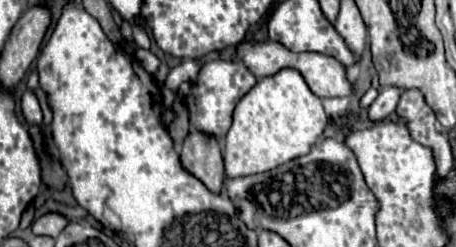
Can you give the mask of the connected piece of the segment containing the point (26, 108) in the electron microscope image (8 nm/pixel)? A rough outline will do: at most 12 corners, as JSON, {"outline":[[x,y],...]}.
{"outline":[[27,90],[21,110],[29,124],[41,124],[43,112],[37,96]]}

